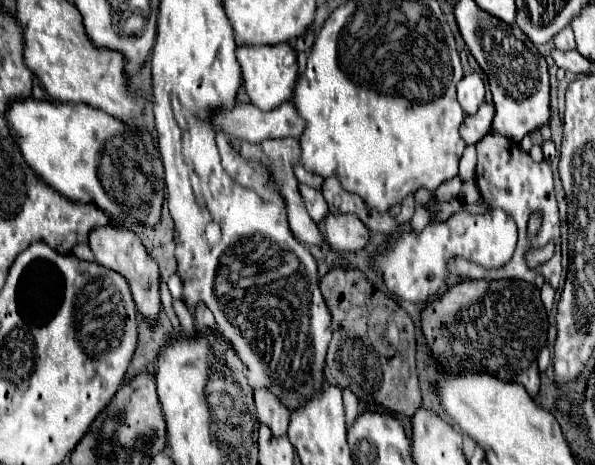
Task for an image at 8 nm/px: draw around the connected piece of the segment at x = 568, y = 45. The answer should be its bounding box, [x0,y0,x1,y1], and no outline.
[554,26,576,50]

